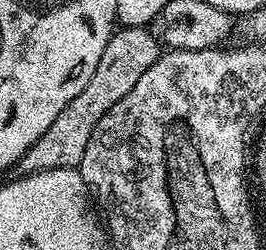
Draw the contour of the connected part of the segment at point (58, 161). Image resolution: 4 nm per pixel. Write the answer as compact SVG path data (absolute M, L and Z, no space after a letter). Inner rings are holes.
M121 27L113 31L112 37L106 42L106 50L102 50L102 58L98 58L98 66L94 66L94 74L90 74L90 82L82 86L82 94L78 94L78 98L74 98L74 102L70 102L66 110L54 118L50 130L46 130L46 134L42 134L42 138L38 138L38 142L26 150L18 165L19 171L27 174L59 168L79 168L86 142L90 142L90 134L94 134L94 126L98 126L110 106L118 106L118 102L122 102L122 98L134 90L138 78L142 78L142 74L154 66L160 55L161 45L148 28Z

